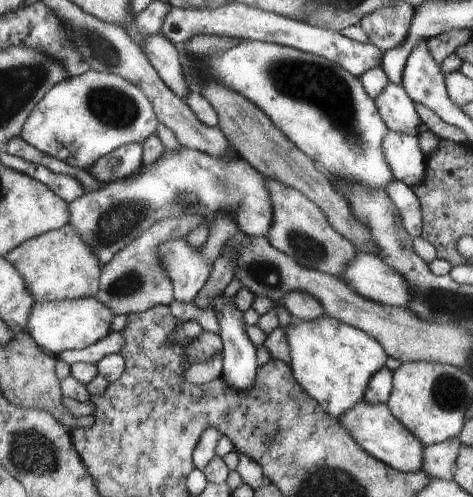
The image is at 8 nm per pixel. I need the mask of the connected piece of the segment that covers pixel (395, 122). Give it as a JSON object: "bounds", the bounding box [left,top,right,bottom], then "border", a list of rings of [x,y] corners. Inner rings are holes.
{"bounds":[374,82,422,135],"border":[[[389,82],[374,100],[390,131],[419,135],[422,120],[416,111],[415,103],[401,85]]]}

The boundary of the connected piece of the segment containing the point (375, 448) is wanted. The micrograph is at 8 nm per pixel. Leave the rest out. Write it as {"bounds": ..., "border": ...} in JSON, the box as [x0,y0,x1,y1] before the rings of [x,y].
{"bounds":[340,400,426,472],"border":[[[360,400],[350,411],[340,416],[340,422],[348,432],[355,436],[359,444],[364,448],[364,452],[375,456],[376,460],[391,465],[392,468],[400,472],[416,472],[422,470],[424,466],[424,456],[426,456],[426,446],[423,441],[410,432],[408,428],[395,417],[391,408],[386,403],[372,404],[366,400]]]}

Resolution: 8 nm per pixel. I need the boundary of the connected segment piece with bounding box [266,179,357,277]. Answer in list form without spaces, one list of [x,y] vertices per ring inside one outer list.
[[[267,179],[267,186],[270,190],[272,208],[274,208],[272,226],[266,232],[267,239],[288,256],[294,256],[296,262],[306,268],[312,268],[330,276],[342,276],[348,264],[355,259],[357,254],[355,245],[332,228],[323,210],[310,198],[304,196],[300,190],[289,188],[271,179]]]

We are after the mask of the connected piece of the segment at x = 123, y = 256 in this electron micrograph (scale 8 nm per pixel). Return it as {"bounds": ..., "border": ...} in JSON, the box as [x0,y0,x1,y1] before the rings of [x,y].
{"bounds":[97,212,212,315],"border":[[[186,212],[184,216],[168,216],[168,218],[152,224],[152,228],[144,230],[128,248],[124,248],[112,262],[104,266],[102,290],[97,296],[98,300],[108,304],[116,315],[144,312],[154,306],[168,306],[174,296],[173,284],[158,260],[158,254],[156,254],[158,246],[172,238],[174,240],[187,238],[188,234],[203,222],[208,222],[208,230],[212,230],[212,221],[204,219],[202,215]]]}

